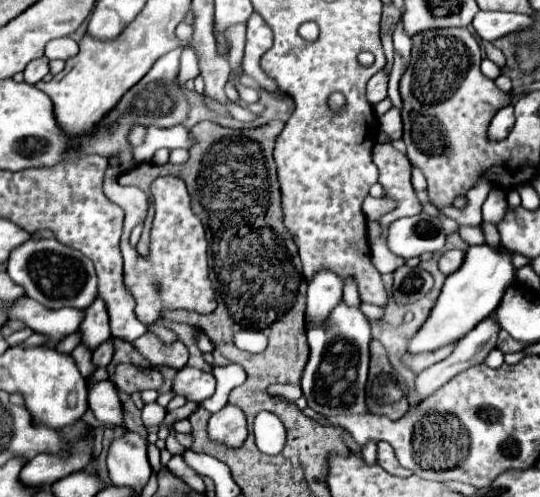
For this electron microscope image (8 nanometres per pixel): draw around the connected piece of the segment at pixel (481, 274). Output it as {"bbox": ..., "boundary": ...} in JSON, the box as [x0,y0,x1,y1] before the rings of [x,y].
{"bbox":[408,246,516,354],"boundary":[[[470,246],[460,272],[446,278],[444,288],[430,310],[422,328],[408,340],[408,354],[434,352],[442,346],[454,344],[464,338],[482,318],[488,318],[500,304],[506,288],[516,280],[512,256],[506,250],[492,250],[490,246]]]}

